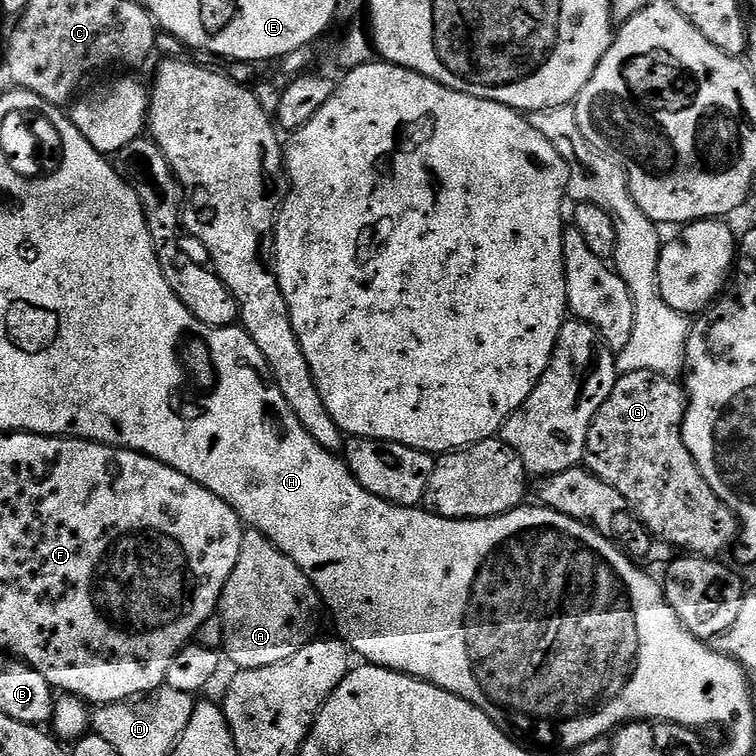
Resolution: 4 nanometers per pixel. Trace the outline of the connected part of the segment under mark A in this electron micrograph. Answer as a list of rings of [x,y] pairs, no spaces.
[[[245,531],[242,538],[242,550],[238,554],[238,562],[226,582],[220,595],[218,614],[224,627],[223,655],[237,669],[257,668],[258,666],[274,666],[274,662],[286,662],[293,654],[298,654],[302,646],[306,646],[317,635],[316,623],[322,616],[322,601],[316,587],[282,554],[282,550],[274,547],[263,534]]]

